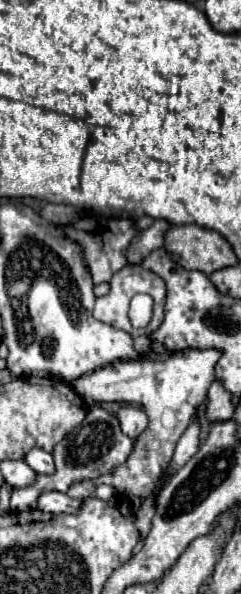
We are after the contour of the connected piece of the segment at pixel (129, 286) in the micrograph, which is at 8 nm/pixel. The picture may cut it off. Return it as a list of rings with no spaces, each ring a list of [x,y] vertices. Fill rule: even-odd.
[[[126,266],[122,270],[118,270],[112,280],[110,280],[110,292],[102,298],[96,298],[96,306],[94,306],[94,318],[106,322],[106,324],[112,324],[112,326],[118,326],[126,332],[130,332],[132,336],[140,336],[140,334],[152,334],[164,320],[164,302],[166,302],[166,284],[160,276],[154,276],[154,272],[150,270],[144,270],[142,266]],[[138,292],[146,292],[154,298],[154,316],[152,316],[152,322],[148,328],[142,328],[142,330],[136,330],[132,324],[130,324],[130,318],[128,318],[128,306],[130,306],[130,300],[134,294]]]

